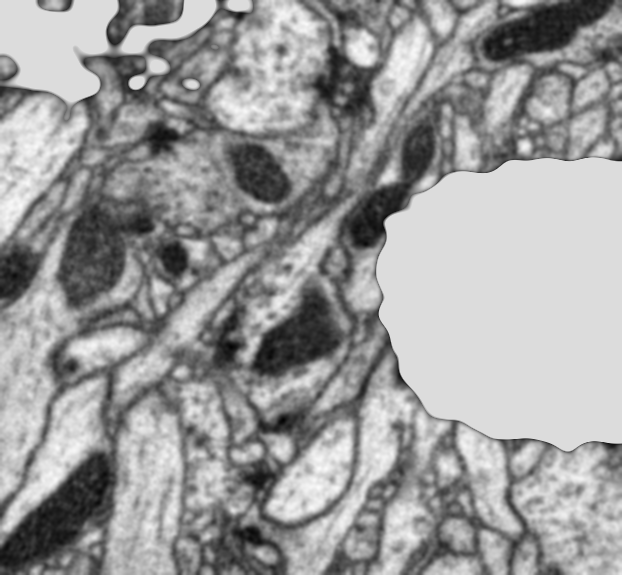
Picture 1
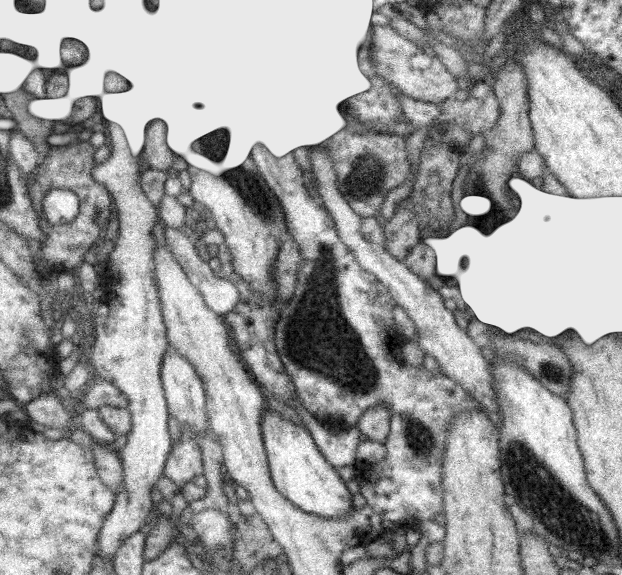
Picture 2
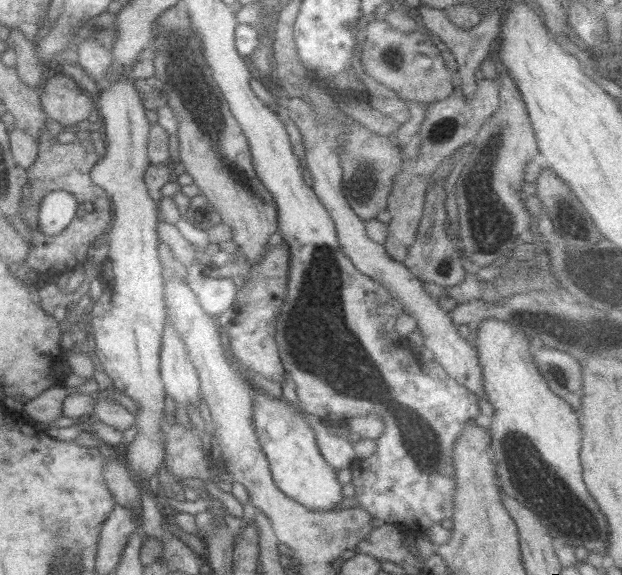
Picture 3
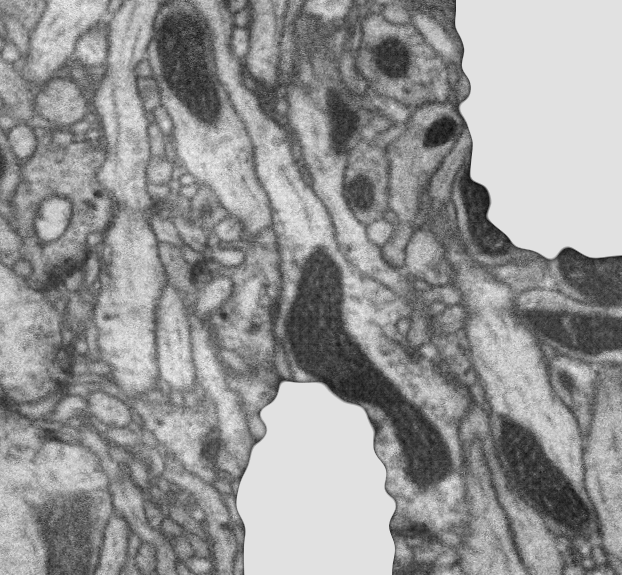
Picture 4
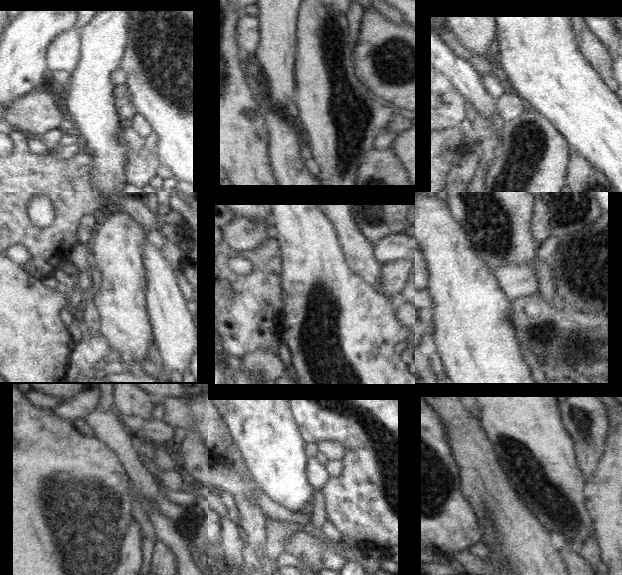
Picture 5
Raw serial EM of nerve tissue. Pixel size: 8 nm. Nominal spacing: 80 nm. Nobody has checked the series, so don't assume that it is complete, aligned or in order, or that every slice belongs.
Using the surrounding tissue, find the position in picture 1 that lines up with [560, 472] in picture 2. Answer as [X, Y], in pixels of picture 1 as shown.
[57, 474]

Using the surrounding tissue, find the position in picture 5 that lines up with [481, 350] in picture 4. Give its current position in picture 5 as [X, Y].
[456, 362]

